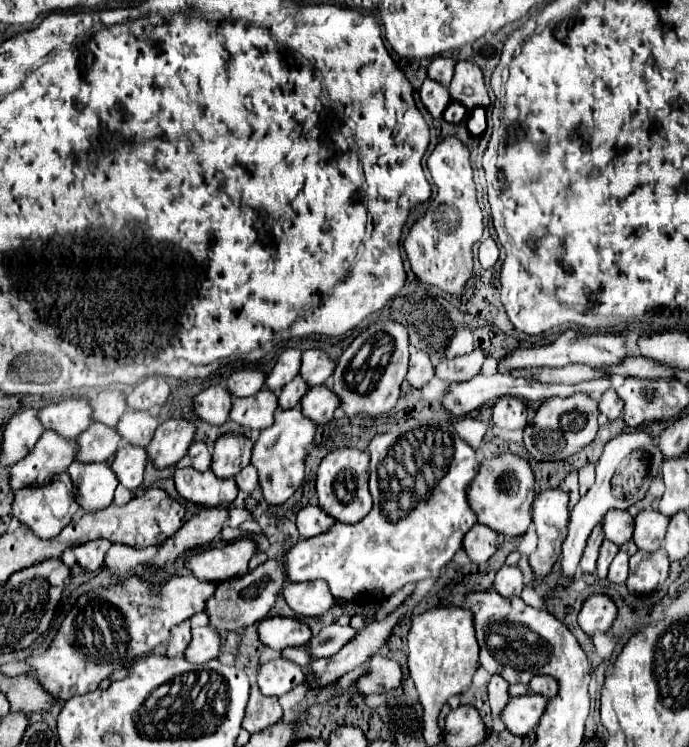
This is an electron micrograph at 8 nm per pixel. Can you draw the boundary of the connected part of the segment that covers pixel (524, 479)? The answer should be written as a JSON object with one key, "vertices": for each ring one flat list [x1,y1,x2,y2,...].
{"vertices":[[496,454,492,458,484,458,480,462,478,476,474,476,466,488,466,496,480,524,506,536,522,536,532,522,528,508,534,500,534,472,530,464,516,454]]}

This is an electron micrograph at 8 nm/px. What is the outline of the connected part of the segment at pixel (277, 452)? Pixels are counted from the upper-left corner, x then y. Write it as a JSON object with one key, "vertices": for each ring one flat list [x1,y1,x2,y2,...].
{"vertices":[[298,408,292,410,276,410,274,424,260,432,254,448,250,464,258,472,262,496,268,504,284,504,304,482,304,462,308,456,308,446,314,440,316,424,302,416]]}

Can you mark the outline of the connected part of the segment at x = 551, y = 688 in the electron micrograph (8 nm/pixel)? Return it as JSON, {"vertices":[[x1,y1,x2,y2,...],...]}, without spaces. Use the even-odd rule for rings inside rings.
{"vertices":[[534,676,530,680,530,688,540,694,540,696,548,696,548,698,554,698,556,692,558,692,558,682,552,678,552,676]]}

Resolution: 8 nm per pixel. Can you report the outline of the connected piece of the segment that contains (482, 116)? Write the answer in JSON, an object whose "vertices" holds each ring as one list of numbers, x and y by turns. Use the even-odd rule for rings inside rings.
{"vertices":[[484,108,472,110,472,112,468,114,466,126,468,126,468,132,470,132,472,136,482,136,484,130,486,130,486,112,484,112]]}

